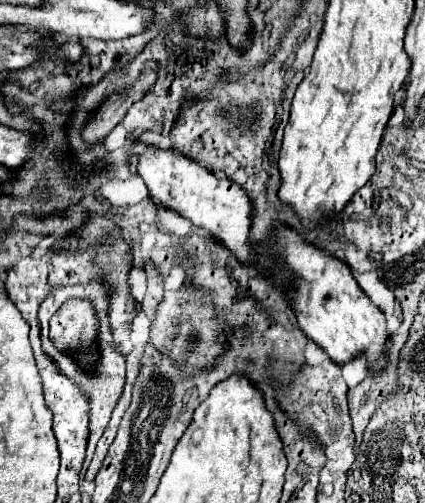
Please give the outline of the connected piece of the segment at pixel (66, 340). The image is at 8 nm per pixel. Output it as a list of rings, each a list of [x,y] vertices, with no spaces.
[[[72,298],[66,300],[58,312],[50,318],[50,340],[54,342],[54,346],[58,350],[64,350],[70,358],[76,360],[76,364],[84,370],[84,372],[94,372],[96,364],[100,362],[100,348],[98,348],[98,328],[100,328],[100,320],[96,316],[94,306],[90,304],[90,300],[82,300],[82,298]]]

